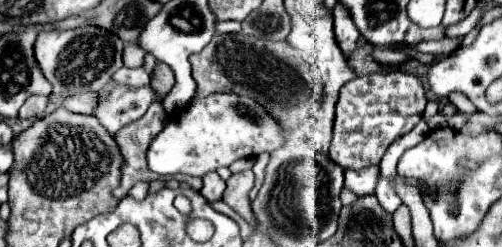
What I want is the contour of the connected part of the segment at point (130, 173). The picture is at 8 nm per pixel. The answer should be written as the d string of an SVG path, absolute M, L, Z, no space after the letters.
M156 101L144 115L144 119L138 119L126 127L122 127L116 135L116 143L122 151L124 163L120 167L122 179L120 185L112 191L116 199L122 199L128 195L130 187L136 181L154 181L154 173L146 165L146 151L150 141L162 131L164 127L164 107L162 101Z

